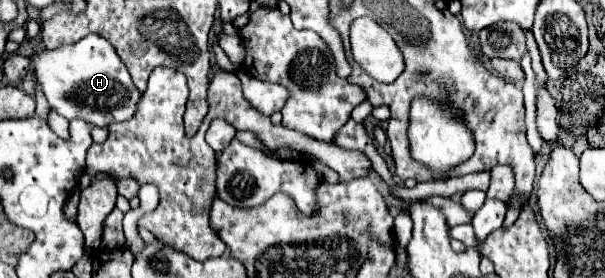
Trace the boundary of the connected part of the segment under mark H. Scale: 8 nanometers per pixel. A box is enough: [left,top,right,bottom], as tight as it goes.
[32,34,142,126]

